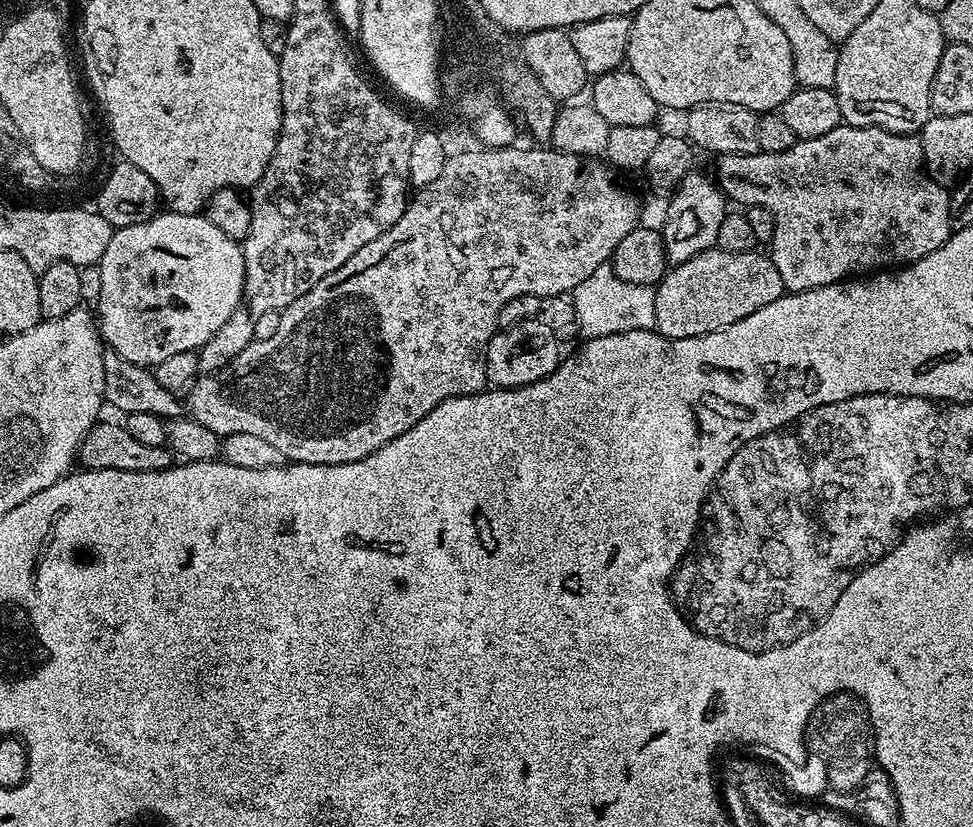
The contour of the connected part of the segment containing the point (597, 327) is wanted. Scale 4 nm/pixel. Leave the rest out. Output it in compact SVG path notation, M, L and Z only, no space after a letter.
M611 263L598 266L594 274L570 294L572 308L576 311L576 320L580 323L581 337L584 340L602 338L606 334L618 334L626 330L655 329L654 298L656 289L651 284L638 286L626 282L612 269Z

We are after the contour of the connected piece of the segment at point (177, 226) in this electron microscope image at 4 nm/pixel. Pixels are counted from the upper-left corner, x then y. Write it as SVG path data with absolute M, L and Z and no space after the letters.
M164 210L146 222L117 228L98 265L102 274L98 309L101 337L120 358L143 366L159 364L174 350L200 349L222 330L226 318L244 299L243 247L200 214Z

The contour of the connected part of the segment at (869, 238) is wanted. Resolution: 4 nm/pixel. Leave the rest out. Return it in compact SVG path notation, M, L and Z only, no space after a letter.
M843 122L830 134L822 134L822 138L797 140L790 150L781 152L755 152L745 156L720 156L717 159L715 179L721 192L736 206L766 206L770 214L774 214L774 238L770 245L770 255L774 266L778 266L778 274L782 274L782 282L788 292L805 292L821 288L827 284L839 284L857 274L872 274L877 270L892 270L897 266L907 266L926 258L934 250L946 243L954 229L950 218L950 192L943 188L924 168L924 155L920 145L919 135L903 136L897 132L887 132L881 128L855 128Z

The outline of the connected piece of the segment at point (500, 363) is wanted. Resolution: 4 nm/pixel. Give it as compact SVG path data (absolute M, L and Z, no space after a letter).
M533 318L524 320L521 324L515 324L509 328L500 328L490 338L486 346L486 374L488 384L492 388L524 388L527 384L538 382L550 374L560 365L562 351L560 352L560 340L556 332L548 324L543 324L543 319Z

